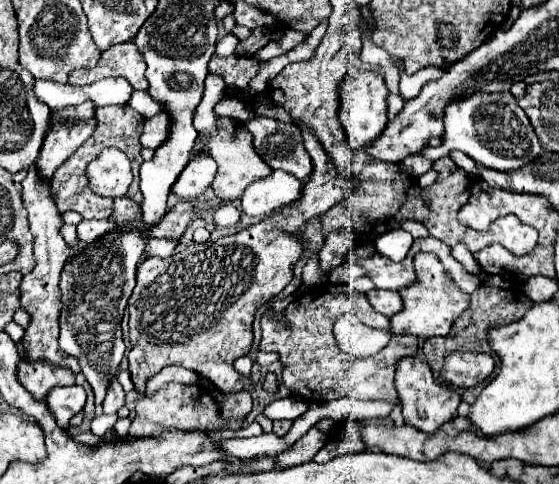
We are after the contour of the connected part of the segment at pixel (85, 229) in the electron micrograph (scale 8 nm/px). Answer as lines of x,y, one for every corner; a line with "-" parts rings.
82,220
78,226
78,238
80,242
92,242
94,238
100,238
100,234
104,234
104,230
112,230
116,228
116,224
112,220

